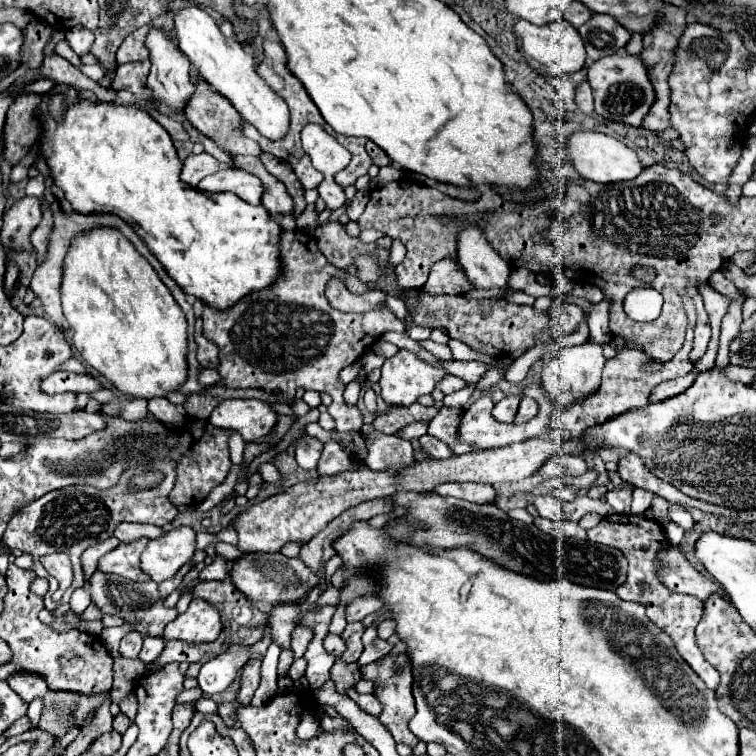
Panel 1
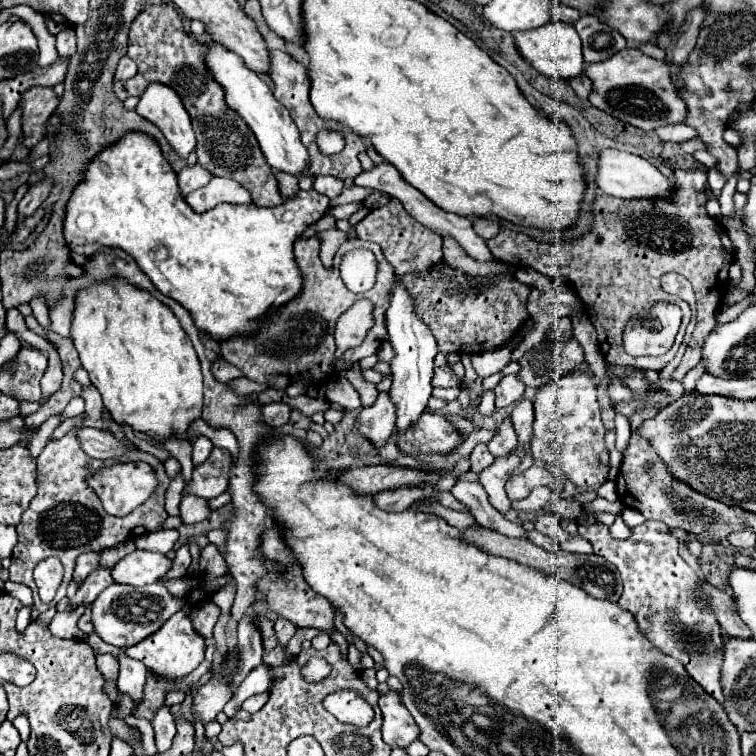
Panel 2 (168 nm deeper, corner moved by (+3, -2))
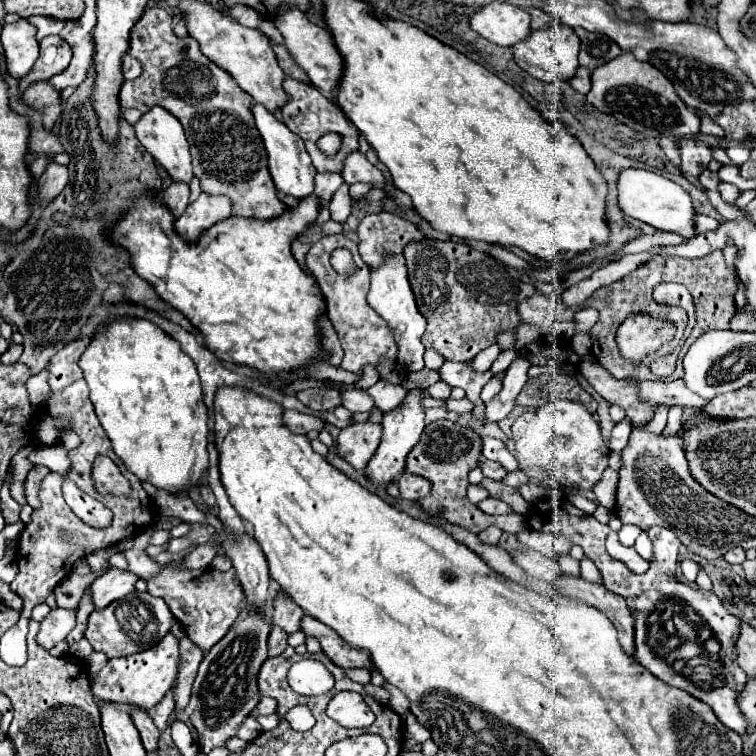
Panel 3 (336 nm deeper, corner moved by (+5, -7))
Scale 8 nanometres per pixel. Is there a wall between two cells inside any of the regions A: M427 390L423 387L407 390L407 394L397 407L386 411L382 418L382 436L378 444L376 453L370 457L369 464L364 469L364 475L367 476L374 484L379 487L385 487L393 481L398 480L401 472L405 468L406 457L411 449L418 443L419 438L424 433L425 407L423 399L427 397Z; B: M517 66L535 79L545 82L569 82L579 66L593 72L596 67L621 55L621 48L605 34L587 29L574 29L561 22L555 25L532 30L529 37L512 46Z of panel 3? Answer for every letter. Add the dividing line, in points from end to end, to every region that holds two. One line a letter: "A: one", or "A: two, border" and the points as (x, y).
A: one
B: two, border (578, 31), (580, 50), (577, 61), (580, 65)

